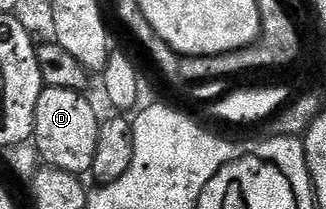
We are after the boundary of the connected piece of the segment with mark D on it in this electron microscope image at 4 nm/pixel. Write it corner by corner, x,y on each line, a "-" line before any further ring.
63,87
42,88
39,103
35,103
35,127
32,142
48,168
85,175
95,163
95,147
99,143
102,118
97,117
85,93
67,91

